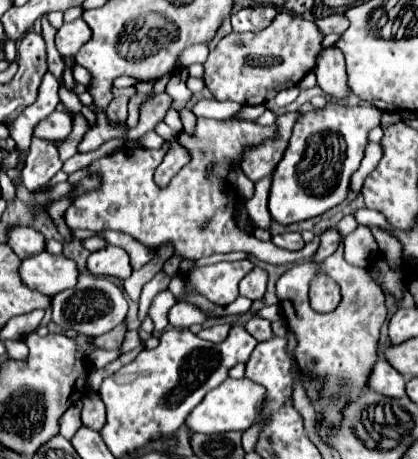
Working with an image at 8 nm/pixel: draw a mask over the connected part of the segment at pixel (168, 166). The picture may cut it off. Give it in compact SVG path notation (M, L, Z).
M160 121L154 131L168 143L168 151L166 151L162 163L158 165L156 177L154 177L158 187L166 187L166 185L172 181L172 177L174 177L184 165L188 165L190 155L188 155L188 149L178 141L178 133L174 133L164 121Z

